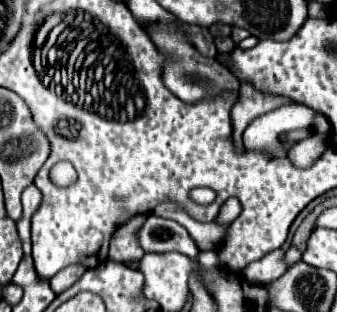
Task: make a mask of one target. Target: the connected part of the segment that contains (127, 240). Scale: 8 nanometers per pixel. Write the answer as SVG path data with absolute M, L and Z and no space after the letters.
M145 214L137 215L115 231L110 240L108 259L125 263L139 261L143 257L145 252L139 246L137 232L145 220Z

